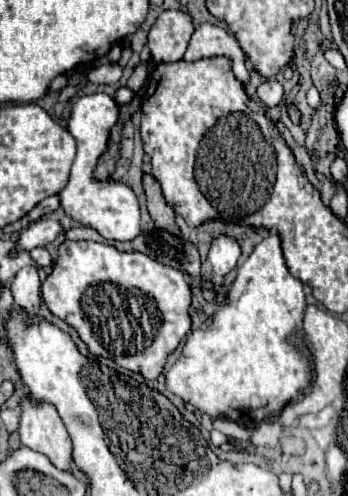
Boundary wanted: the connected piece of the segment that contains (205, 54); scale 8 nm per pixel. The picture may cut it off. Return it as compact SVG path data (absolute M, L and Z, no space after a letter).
M200 24L192 34L184 60L194 62L194 60L202 60L202 58L212 58L212 56L228 56L236 66L238 80L246 82L250 78L246 64L244 64L246 56L242 52L240 44L236 42L236 38L220 26Z

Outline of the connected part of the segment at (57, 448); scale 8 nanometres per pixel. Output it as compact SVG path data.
M28 398L22 400L20 440L30 450L46 454L46 458L60 470L70 470L72 444L70 436L50 404L34 406Z

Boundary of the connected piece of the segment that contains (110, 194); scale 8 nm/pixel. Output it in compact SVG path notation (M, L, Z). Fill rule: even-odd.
M96 92L90 96L82 96L72 104L72 112L68 118L66 130L76 138L76 160L72 164L70 180L64 190L58 194L60 206L72 220L82 226L94 228L106 240L132 240L140 234L140 204L134 190L118 180L100 182L94 178L96 164L100 156L108 148L108 138L112 126L118 124L118 104L108 94Z

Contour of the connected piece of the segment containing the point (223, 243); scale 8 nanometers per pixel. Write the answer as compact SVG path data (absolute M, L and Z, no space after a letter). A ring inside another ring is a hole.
M230 234L214 236L207 257L212 262L214 276L224 278L232 268L236 268L240 254L242 254L242 250L240 250L240 244L236 238L232 238Z

